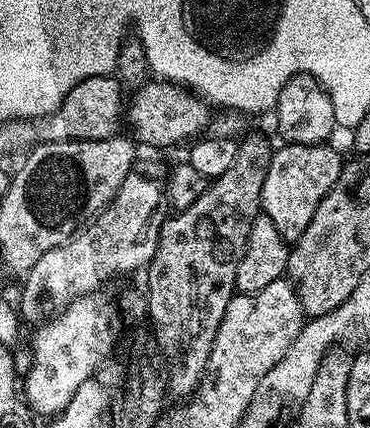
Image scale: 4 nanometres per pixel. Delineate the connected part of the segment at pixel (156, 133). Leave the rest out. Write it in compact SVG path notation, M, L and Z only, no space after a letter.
M146 82L131 95L134 97L131 98L130 109L126 112L126 120L131 128L129 131L139 145L151 144L154 148L166 148L169 144L180 143L181 140L193 141L199 134L207 131L212 119L212 108L207 101L183 85L153 83Z

